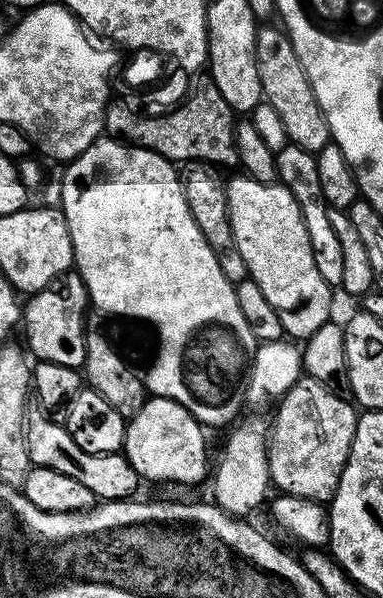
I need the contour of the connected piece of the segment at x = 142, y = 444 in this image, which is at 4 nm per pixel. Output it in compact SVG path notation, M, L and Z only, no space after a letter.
M150 396L143 407L139 407L139 415L128 418L123 456L135 467L138 478L170 481L173 485L197 485L204 477L206 480L211 469L204 432L201 422L196 421L187 407L166 397Z

